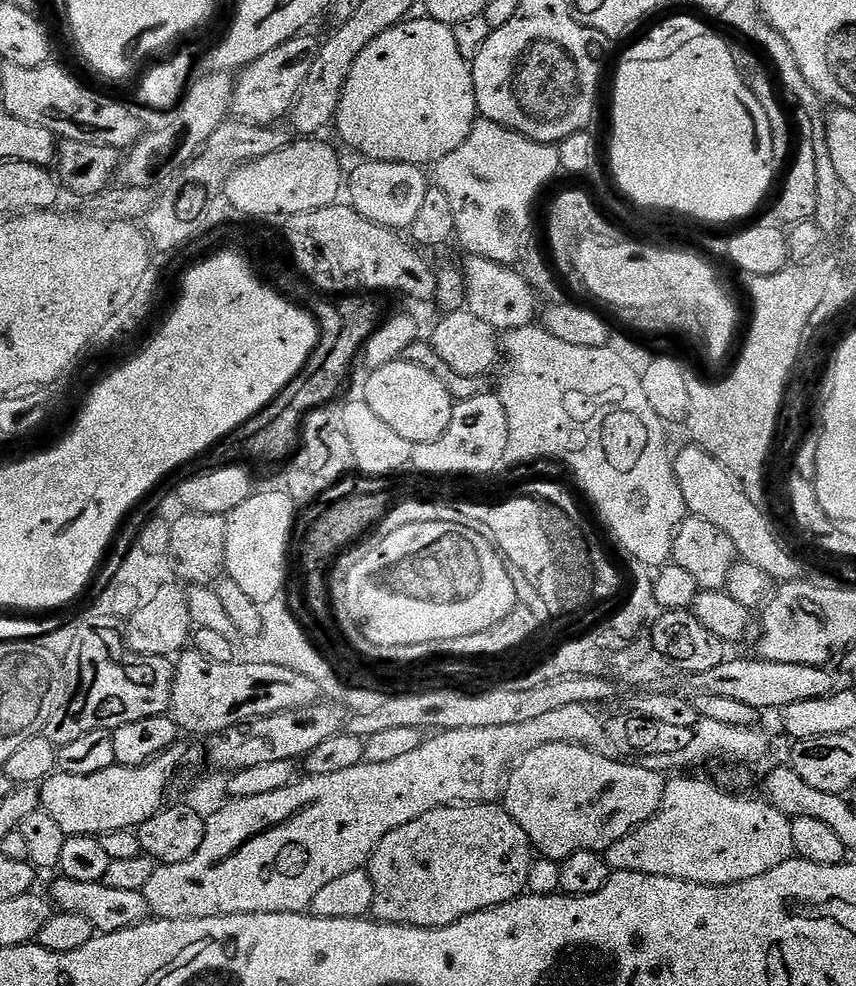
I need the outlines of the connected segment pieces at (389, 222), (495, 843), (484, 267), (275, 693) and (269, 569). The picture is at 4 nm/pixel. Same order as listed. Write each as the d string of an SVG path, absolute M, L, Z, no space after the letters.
M368 160L360 162L346 180L346 196L353 208L362 214L364 220L374 222L383 228L397 230L411 229L414 217L426 198L430 180L423 176L414 164L399 164L389 160Z
M499 803L435 808L422 814L422 818L414 818L414 822L406 822L406 826L398 826L398 830L390 830L390 834L386 834L386 838L382 838L382 842L378 842L378 846L372 851L372 858L366 865L366 870L374 882L374 906L371 915L377 921L386 924L401 924L407 928L445 928L470 914L478 914L487 908L497 908L525 895L533 859L534 849L528 840L526 830L522 830L522 826L518 826L518 822L514 822L514 818L510 818L508 811Z
M465 255L462 260L464 269L464 281L466 282L466 294L468 302L467 311L473 312L482 322L486 322L497 333L506 334L515 328L526 328L537 319L538 297L536 291L526 282L526 278L520 276L515 267L498 262L490 262L481 256Z
M195 650L179 653L174 664L170 715L181 733L193 732L196 736L211 738L217 734L227 734L239 724L248 724L251 720L278 714L282 710L314 704L321 699L321 685L302 674L294 674L294 670L286 670L286 666L263 662L240 663L212 664L210 658Z
M284 490L257 491L246 502L226 516L226 558L224 566L227 579L238 582L238 587L256 604L270 602L281 595L284 588L284 571L288 568L288 539L294 536L294 521L298 505Z

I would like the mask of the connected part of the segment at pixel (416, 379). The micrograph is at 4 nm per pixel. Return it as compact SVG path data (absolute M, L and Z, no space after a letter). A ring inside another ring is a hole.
M401 358L375 369L369 376L372 377L364 384L362 399L378 418L382 418L382 422L386 422L386 426L398 430L398 434L412 445L434 442L446 426L450 426L452 395L434 374L430 374L430 370L422 370L422 366L414 366Z

